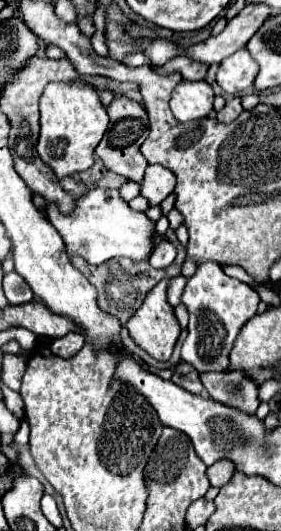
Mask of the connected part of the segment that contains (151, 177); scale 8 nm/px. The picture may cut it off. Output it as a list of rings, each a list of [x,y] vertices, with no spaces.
[[[148,165],[142,181],[142,191],[150,205],[160,205],[176,187],[176,175],[162,165]]]

